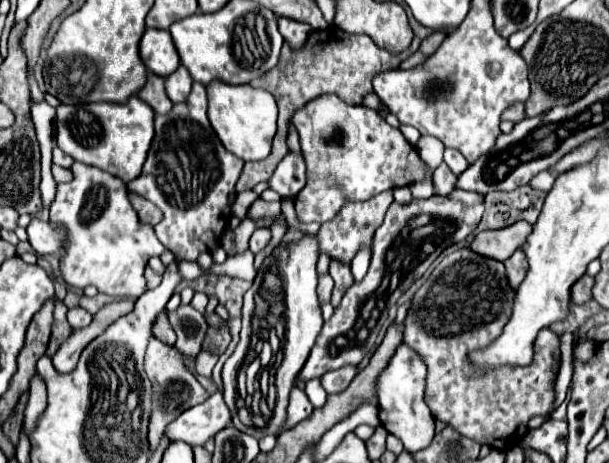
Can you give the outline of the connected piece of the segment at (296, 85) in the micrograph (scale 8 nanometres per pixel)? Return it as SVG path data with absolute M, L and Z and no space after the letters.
M408 16L408 18L410 18L410 26L414 28L414 40L412 40L410 48L400 52L400 54L392 54L388 50L376 48L376 44L372 42L370 36L348 34L348 32L342 32L342 28L338 28L338 26L330 26L326 30L310 32L306 42L298 50L284 44L278 66L274 66L270 72L266 72L266 76L260 76L258 80L250 82L252 86L268 90L276 98L276 104L278 104L278 110L280 110L280 114L278 114L278 132L274 136L272 152L270 152L268 158L260 160L260 162L246 162L244 164L244 170L242 170L240 180L236 184L236 192L252 190L258 182L268 180L272 176L276 164L282 162L282 158L290 152L288 144L286 144L286 136L288 136L288 118L292 116L294 110L302 108L302 104L314 100L316 96L322 96L322 94L328 94L328 92L338 94L346 104L362 104L364 96L374 92L372 80L374 80L376 74L398 68L402 60L406 60L410 54L414 54L418 50L420 42L426 36L430 36L432 30L418 24L414 20L414 16Z

